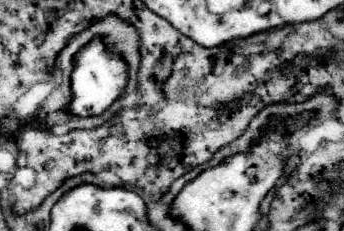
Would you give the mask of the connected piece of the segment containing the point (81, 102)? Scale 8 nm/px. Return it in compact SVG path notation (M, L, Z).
M95 36L73 56L71 72L71 102L67 104L67 114L71 116L97 116L103 114L125 90L129 82L129 66L121 54L107 48L101 36Z

